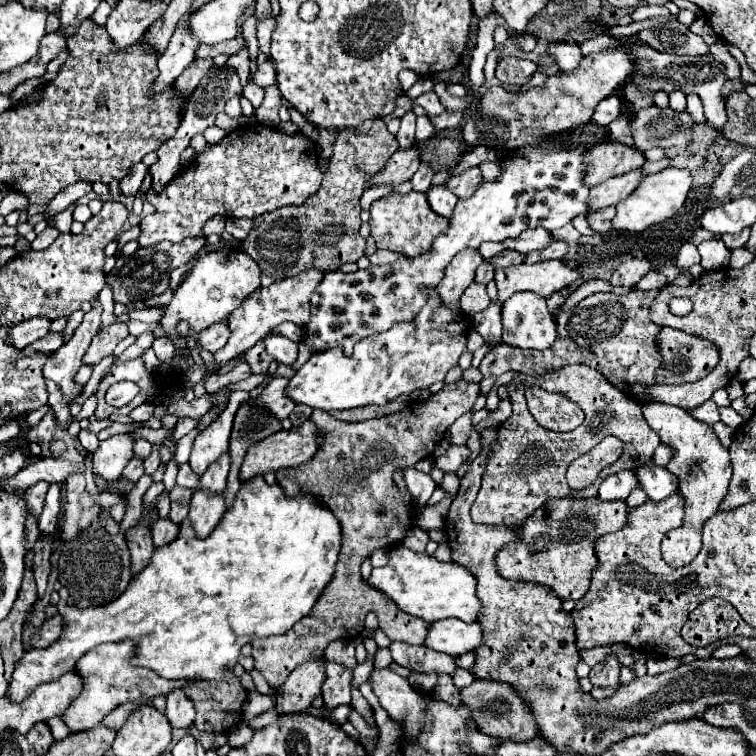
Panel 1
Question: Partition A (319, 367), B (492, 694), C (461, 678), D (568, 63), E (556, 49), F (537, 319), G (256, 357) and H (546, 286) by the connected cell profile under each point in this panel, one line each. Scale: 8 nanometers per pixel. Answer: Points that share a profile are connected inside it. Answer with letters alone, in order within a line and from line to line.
A
B
C
D E
F
G
H

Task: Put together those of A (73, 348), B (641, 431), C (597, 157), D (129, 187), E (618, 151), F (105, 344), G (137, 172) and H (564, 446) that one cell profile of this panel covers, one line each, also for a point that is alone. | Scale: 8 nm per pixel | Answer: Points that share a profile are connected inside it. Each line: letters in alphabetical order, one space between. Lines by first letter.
A
B H
C E
D G
F

